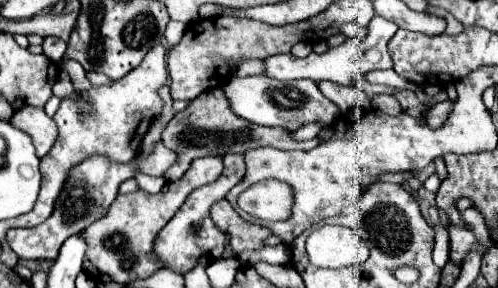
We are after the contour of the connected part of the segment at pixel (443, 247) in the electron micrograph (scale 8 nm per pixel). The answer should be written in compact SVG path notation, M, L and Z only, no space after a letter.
M435 206L429 208L430 218L433 220L433 229L435 232L434 245L434 264L438 268L444 268L444 264L450 260L450 244L448 244L448 232L446 228L439 224L438 209Z

